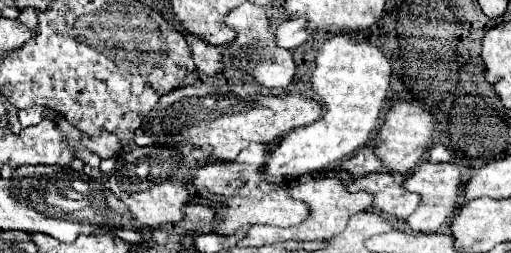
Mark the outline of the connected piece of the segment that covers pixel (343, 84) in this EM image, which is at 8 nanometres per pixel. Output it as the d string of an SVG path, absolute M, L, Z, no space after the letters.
M340 34L326 40L314 56L314 72L310 76L314 100L324 104L322 116L310 126L290 130L280 144L268 154L264 172L276 178L298 178L318 172L328 164L336 164L362 148L376 128L380 110L388 94L390 60L372 44L352 44L350 36Z

